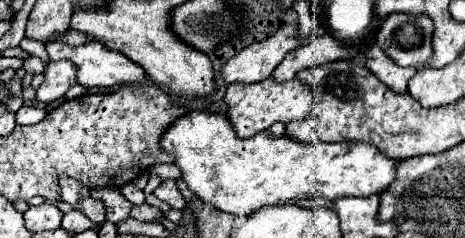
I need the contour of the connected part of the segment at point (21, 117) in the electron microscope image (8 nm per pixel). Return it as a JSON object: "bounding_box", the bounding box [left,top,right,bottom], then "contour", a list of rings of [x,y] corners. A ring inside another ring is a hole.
{"bounding_box":[16,105,46,126],"contour":[[[23,105],[16,113],[16,123],[22,126],[33,125],[40,122],[46,114],[42,108]]]}

